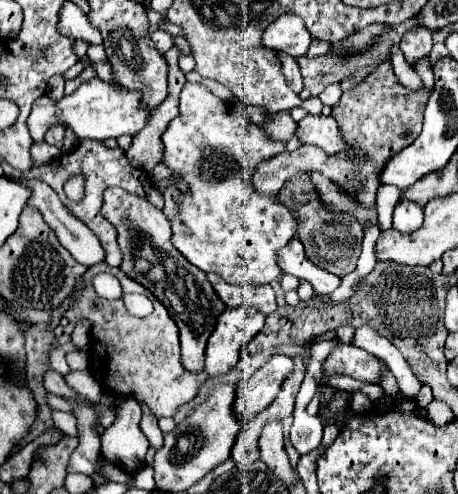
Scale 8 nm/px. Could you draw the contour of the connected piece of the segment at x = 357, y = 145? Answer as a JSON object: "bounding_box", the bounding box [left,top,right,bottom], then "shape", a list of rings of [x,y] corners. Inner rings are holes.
{"bounding_box":[254,63,430,211],"shape":[[[380,63],[368,77],[364,77],[356,87],[342,93],[340,101],[332,107],[334,119],[338,121],[340,133],[346,139],[346,151],[342,153],[326,153],[316,145],[302,145],[292,153],[280,153],[268,161],[258,165],[258,173],[254,173],[254,187],[260,193],[276,193],[284,187],[284,183],[296,175],[312,175],[320,173],[332,183],[336,183],[346,195],[356,199],[364,209],[376,211],[376,191],[382,185],[380,173],[382,167],[406,145],[410,145],[422,131],[424,105],[430,97],[430,89],[422,87],[412,91],[404,87],[394,71],[392,63]],[[352,151],[362,151],[362,157]]]}

